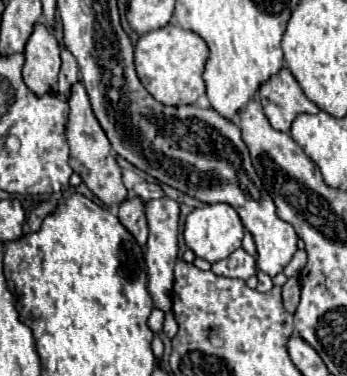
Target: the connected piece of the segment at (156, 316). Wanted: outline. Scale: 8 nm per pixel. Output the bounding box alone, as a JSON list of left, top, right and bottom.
[147,308,165,334]

